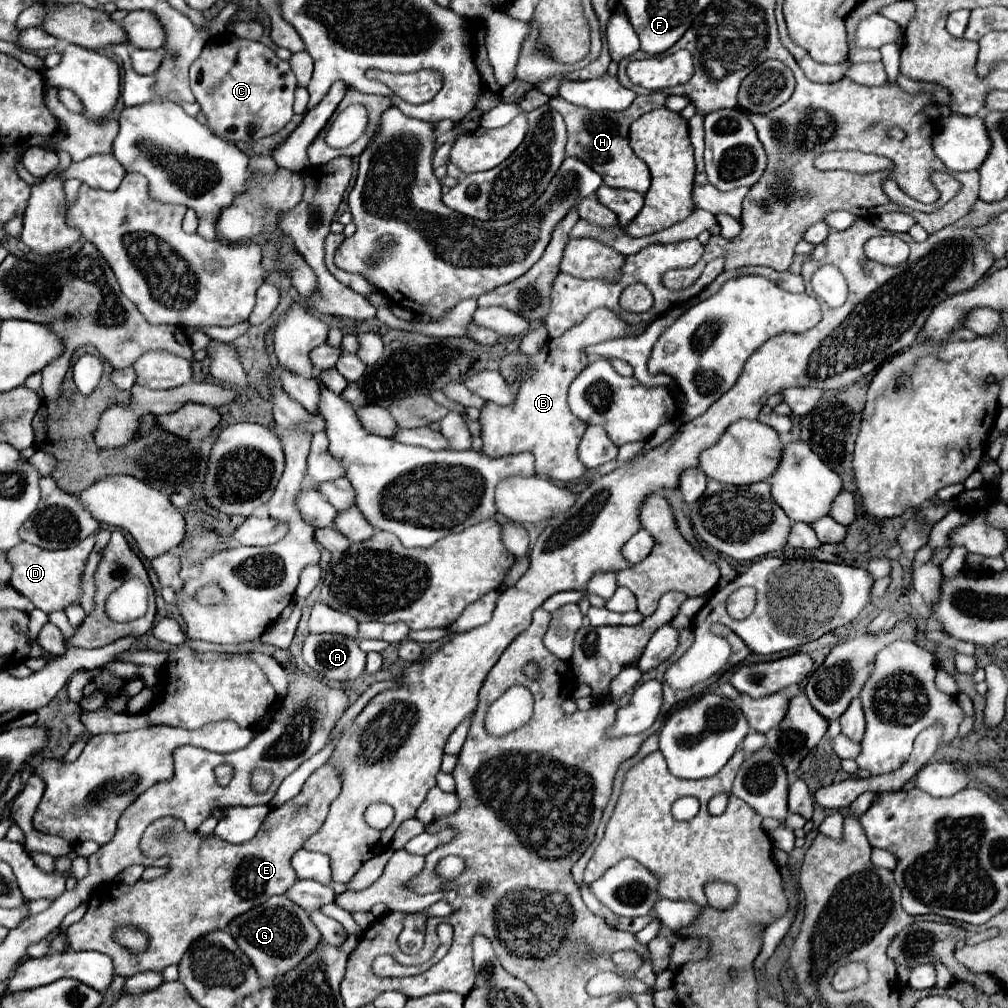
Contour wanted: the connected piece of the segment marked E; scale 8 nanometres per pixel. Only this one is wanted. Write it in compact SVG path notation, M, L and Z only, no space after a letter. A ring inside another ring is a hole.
M325 763L305 781L299 795L281 807L271 809L259 833L241 845L219 841L215 835L203 839L197 833L191 833L191 837L187 837L187 833L183 833L183 825L179 825L179 821L171 821L171 817L157 821L155 829L157 825L171 825L173 831L169 873L153 881L139 879L133 885L103 883L97 887L87 903L83 919L73 923L65 933L69 947L107 953L113 959L115 975L123 977L143 971L163 971L169 965L177 965L199 937L225 929L235 917L265 903L269 897L287 893L287 889L297 881L297 873L291 867L293 853L299 851L303 841L323 825L329 805L339 791L339 773L333 765ZM125 925L139 929L153 939L147 945L147 951L131 953L123 945L115 943L113 931Z

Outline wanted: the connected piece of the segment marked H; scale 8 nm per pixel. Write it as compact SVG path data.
M662 92L639 95L631 103L629 109L619 111L619 113L613 113L613 111L591 111L591 109L585 109L585 107L571 105L563 97L553 97L549 101L549 105L555 111L559 111L563 115L563 119L565 119L565 125L567 125L565 155L567 157L577 157L583 163L587 163L593 171L597 171L603 177L603 181L609 187L631 189L631 191L637 191L637 193L645 195L649 185L651 185L651 173L649 173L649 167L633 153L633 149L629 145L629 135L627 135L629 133L629 125L639 115L664 105L665 107L671 107L673 111L683 111L689 105L689 97L685 97L685 95L671 95L671 97L668 97Z

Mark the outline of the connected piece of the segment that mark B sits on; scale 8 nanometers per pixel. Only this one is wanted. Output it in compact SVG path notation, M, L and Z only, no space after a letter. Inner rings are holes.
M603 307L589 313L587 319L575 329L569 329L557 339L549 339L543 345L541 353L535 357L527 357L519 351L505 355L503 361L499 363L499 371L507 381L511 383L517 381L515 367L527 369L529 375L521 381L521 389L515 405L501 407L487 403L487 409L481 411L481 425L483 425L481 439L483 439L485 455L507 457L529 451L535 457L537 475L545 475L553 481L563 481L563 483L577 481L581 475L585 475L587 467L579 461L577 447L587 429L587 423L575 417L567 403L569 385L587 363L587 355L583 353L583 349L591 343L603 343L619 337L635 337L641 335L645 329L647 323L629 325L615 311Z

